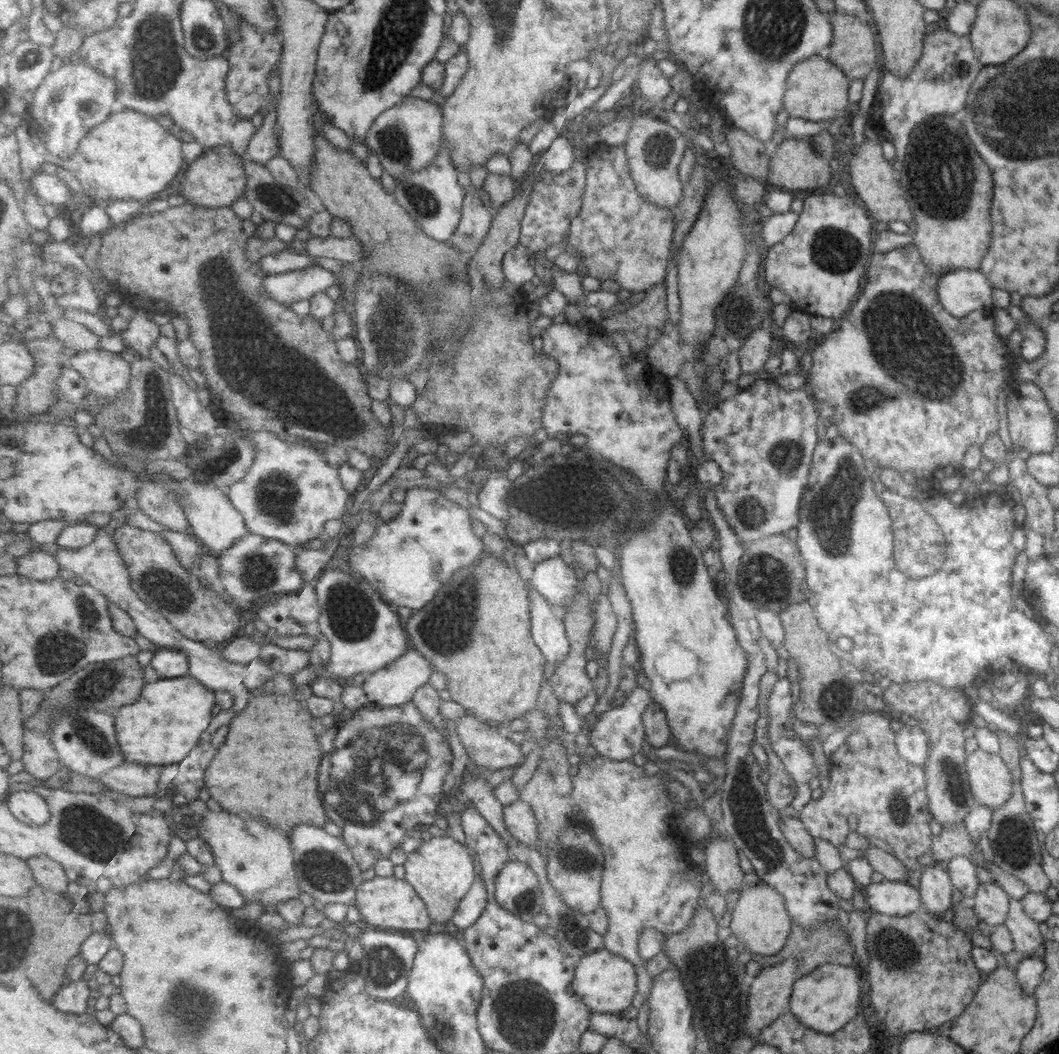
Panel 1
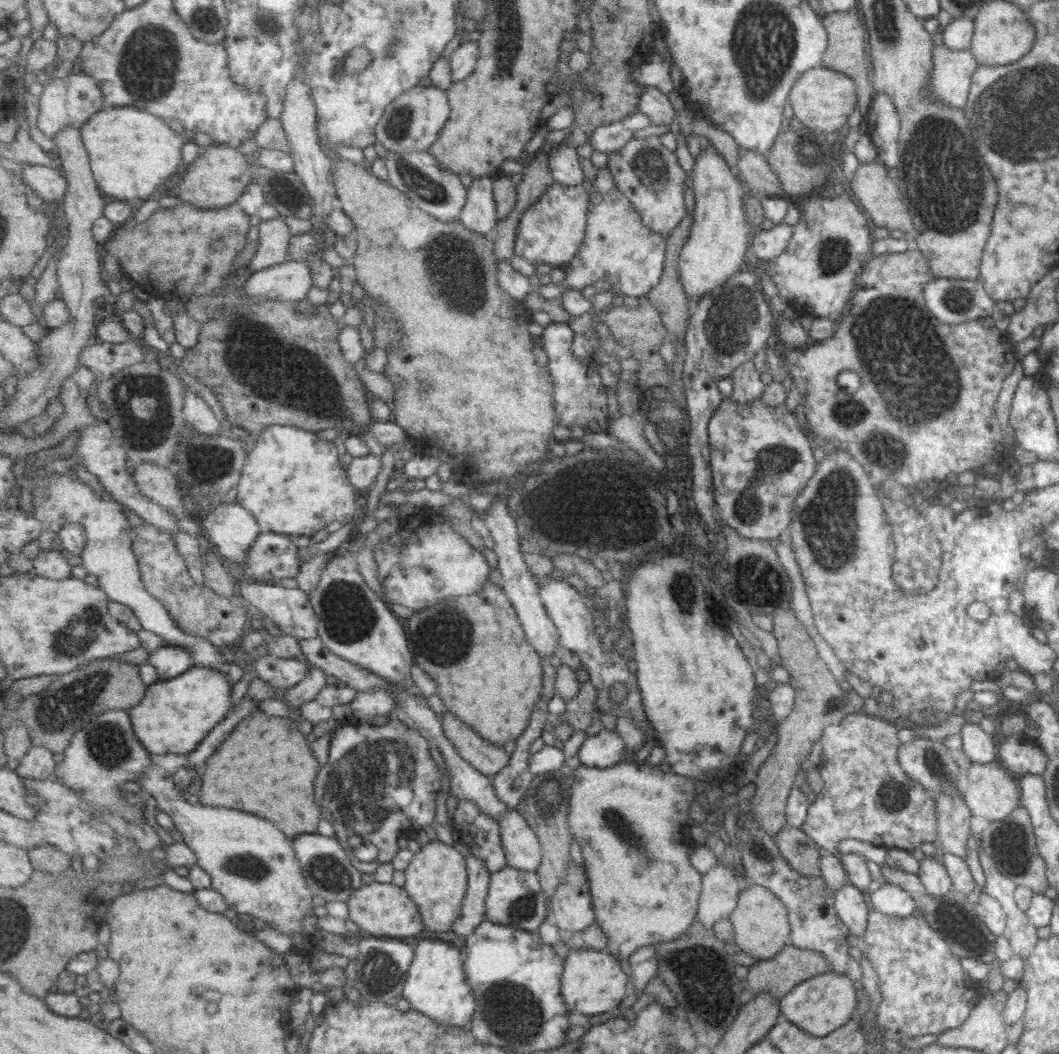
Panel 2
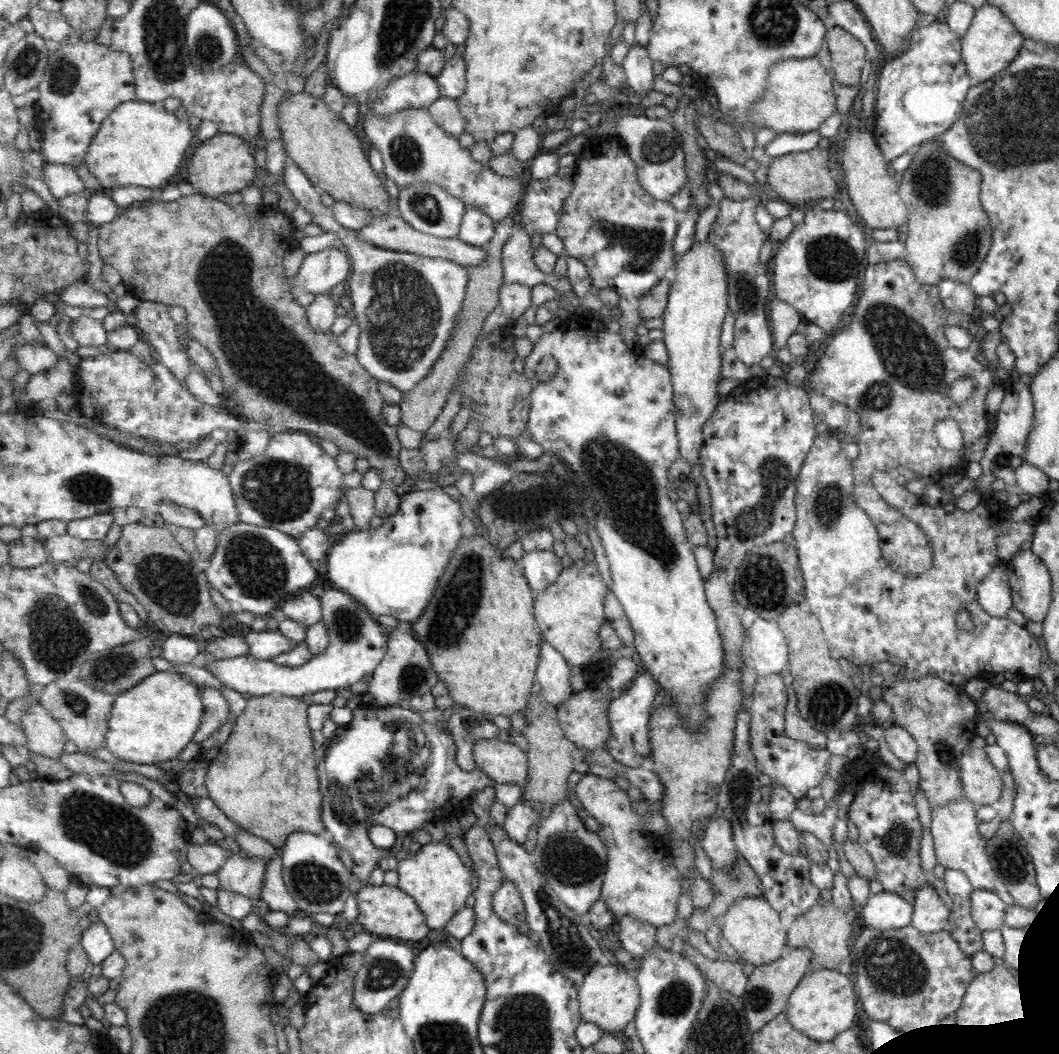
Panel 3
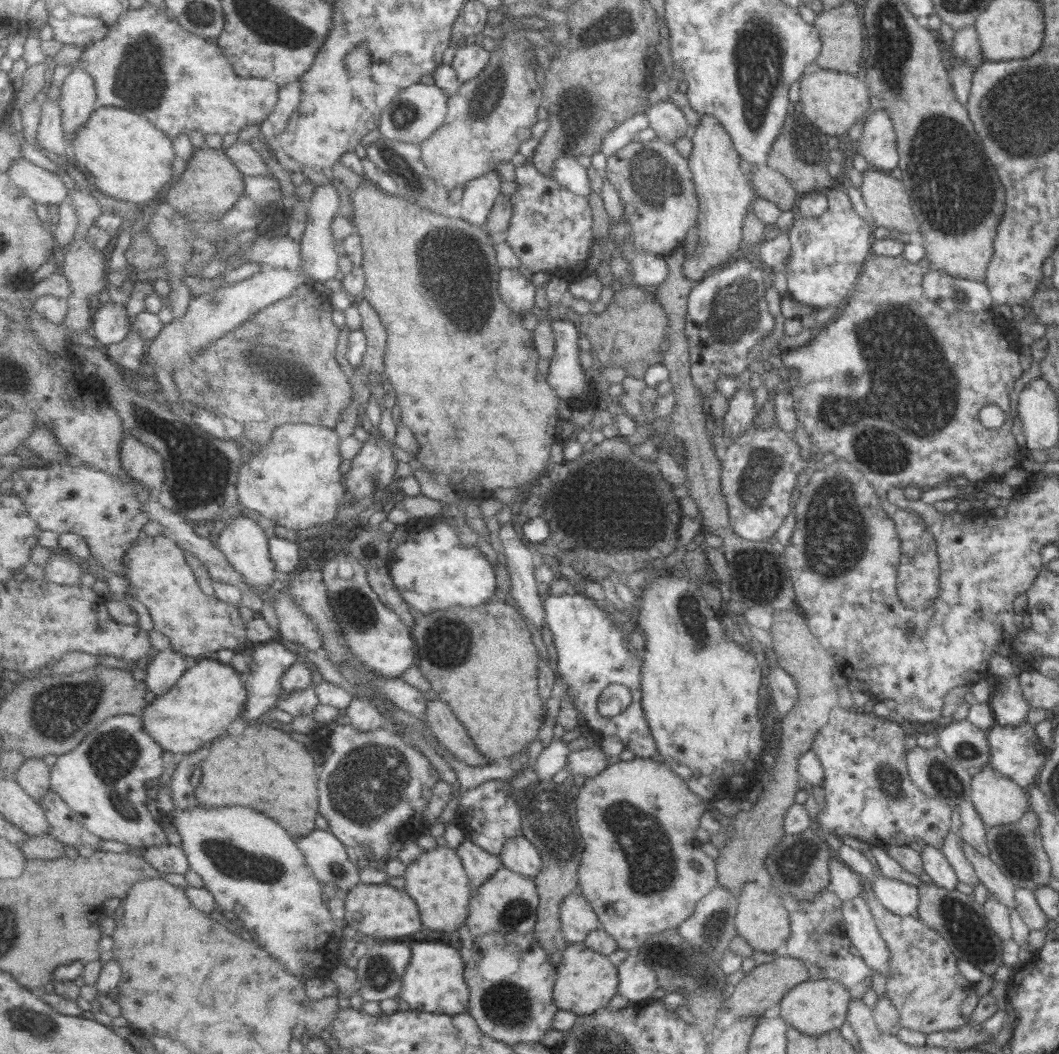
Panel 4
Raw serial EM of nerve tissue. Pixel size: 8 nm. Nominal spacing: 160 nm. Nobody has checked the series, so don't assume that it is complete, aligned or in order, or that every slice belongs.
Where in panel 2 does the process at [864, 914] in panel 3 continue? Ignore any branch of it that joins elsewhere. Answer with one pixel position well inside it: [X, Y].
[891, 900]

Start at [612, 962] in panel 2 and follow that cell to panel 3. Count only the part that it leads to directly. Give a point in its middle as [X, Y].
[609, 997]

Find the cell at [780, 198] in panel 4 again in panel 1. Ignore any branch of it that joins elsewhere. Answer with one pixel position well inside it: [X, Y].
[748, 155]

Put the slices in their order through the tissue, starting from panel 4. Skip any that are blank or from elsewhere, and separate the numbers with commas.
4, 2, 1, 3

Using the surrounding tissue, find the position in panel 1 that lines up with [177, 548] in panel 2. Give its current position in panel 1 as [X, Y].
[173, 555]

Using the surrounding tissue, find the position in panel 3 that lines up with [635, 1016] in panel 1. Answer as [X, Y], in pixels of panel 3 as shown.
[631, 1023]

